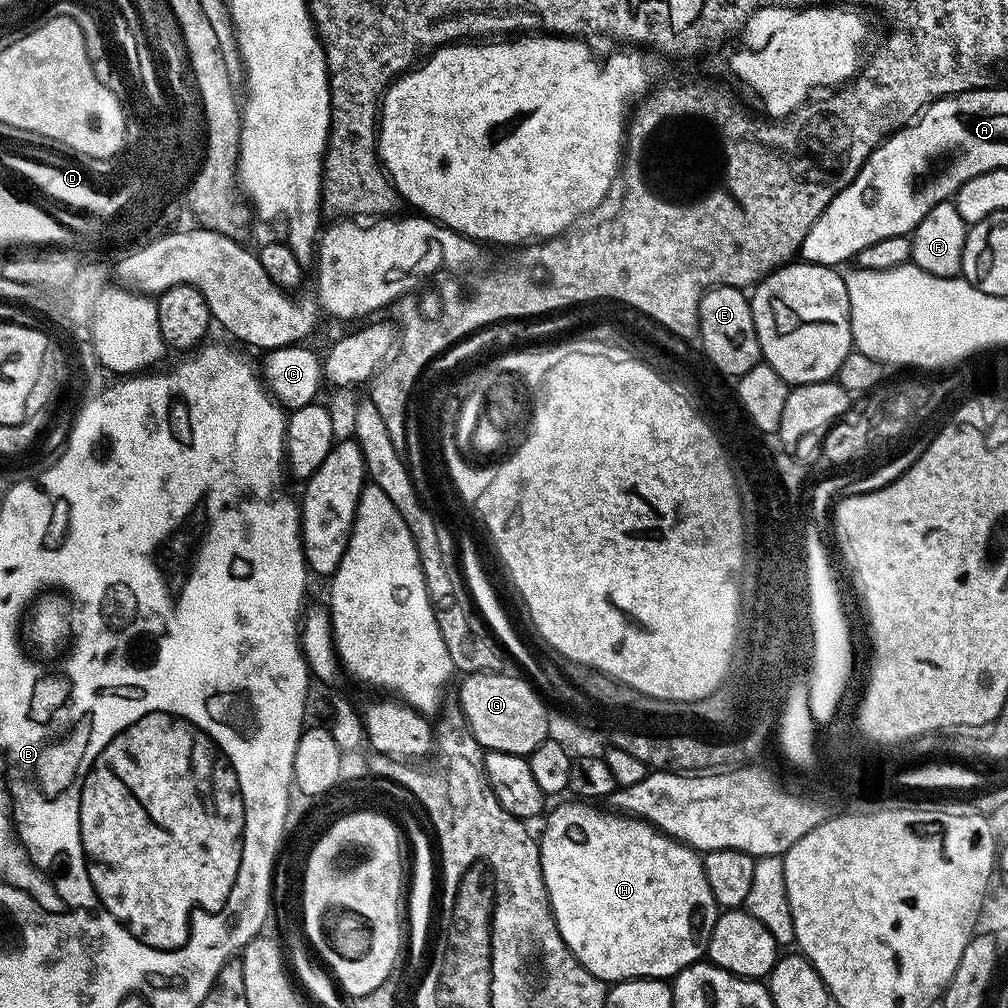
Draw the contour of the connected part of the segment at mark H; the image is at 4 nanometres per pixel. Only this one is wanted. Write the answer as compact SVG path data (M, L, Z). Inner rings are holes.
M572 798L569 801L569 804L560 804L552 813L550 813L551 811L547 813L548 821L544 824L544 833L539 833L538 843L544 885L548 891L548 901L552 907L556 925L566 946L578 958L578 962L582 966L586 966L586 970L590 970L590 974L594 974L605 982L641 978L674 978L682 969L697 963L708 951L708 943L718 915L718 905L710 890L710 882L706 882L706 870L701 853L697 849L689 848L687 844L675 840L673 836L661 832L646 820L637 820L635 816L626 816L615 810L609 810L607 807L585 802L580 798Z

